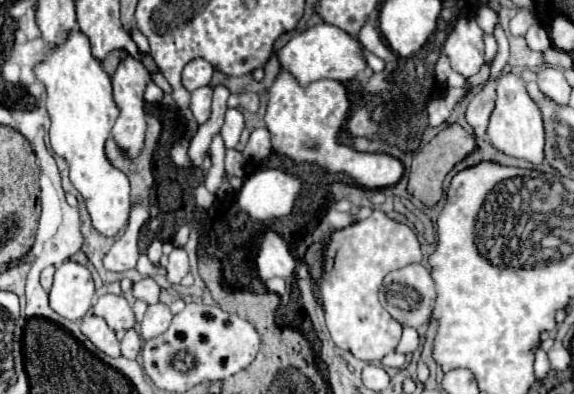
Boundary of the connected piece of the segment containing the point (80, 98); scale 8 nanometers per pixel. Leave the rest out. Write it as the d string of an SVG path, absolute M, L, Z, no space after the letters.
M71 31L69 39L61 47L53 47L35 67L35 75L47 87L51 149L67 161L69 179L81 193L95 231L103 237L115 237L127 223L131 195L127 175L113 167L105 153L105 141L119 117L119 107L111 93L111 79L103 71L101 63L91 55L89 41L81 31Z

